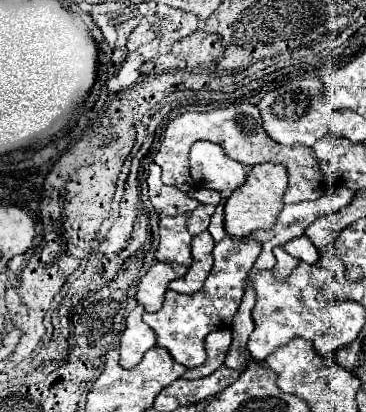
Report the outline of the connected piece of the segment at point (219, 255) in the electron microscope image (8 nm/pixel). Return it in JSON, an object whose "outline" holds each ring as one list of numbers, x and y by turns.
{"outline":[[234,239,220,241,214,247,212,273,208,275,200,293,178,295,176,291,168,289,162,309,158,313,144,313,144,321,154,329,158,345,168,349,168,353,172,355,172,359,176,363,192,369,206,361,204,339,208,333,232,325,232,317,244,295,244,281,246,281,250,269,254,267,260,251,262,251,260,243,256,243,256,241,250,241,250,243,234,241]]}

